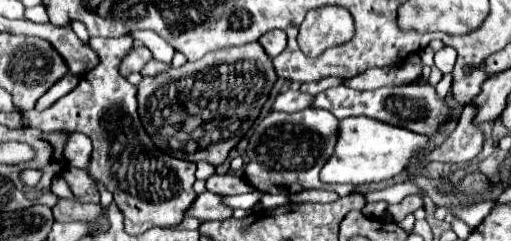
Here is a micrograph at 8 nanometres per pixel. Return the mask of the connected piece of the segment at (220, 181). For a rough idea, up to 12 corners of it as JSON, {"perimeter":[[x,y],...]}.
{"perimeter":[[213,174],[207,190],[215,194],[243,194],[253,186],[237,174]]}

